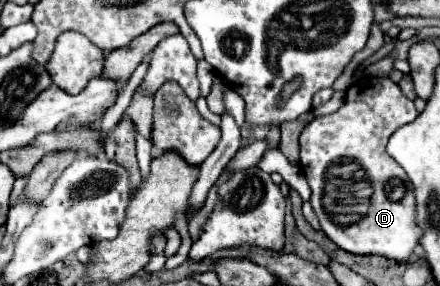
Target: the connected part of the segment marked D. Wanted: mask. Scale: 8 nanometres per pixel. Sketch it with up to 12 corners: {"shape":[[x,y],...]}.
{"shape":[[388,77],[300,133],[322,231],[406,263],[414,187],[386,153],[418,115]]}

